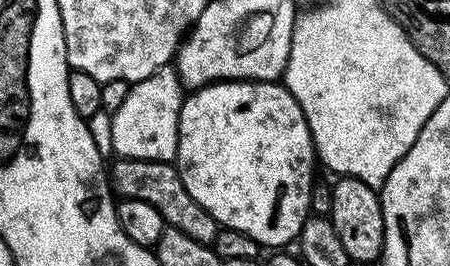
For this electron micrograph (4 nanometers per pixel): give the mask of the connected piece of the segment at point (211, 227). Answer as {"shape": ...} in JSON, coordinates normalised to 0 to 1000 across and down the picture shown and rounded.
{"shape":[[[264,590],[256,594],[253,605],[253,617],[249,609],[242,617],[240,669],[256,737],[276,748],[300,748],[302,756],[329,756],[329,771],[342,774],[356,801],[356,816],[364,816],[371,853],[400,861],[400,876],[409,876],[409,891],[427,891],[427,906],[444,906],[460,921],[471,921],[480,906],[480,876],[489,861],[480,816],[471,816],[471,801],[462,801],[462,786],[453,786],[453,771],[444,771],[444,756],[436,756],[436,741],[427,741],[427,726],[418,726],[418,711],[409,711],[409,680],[384,609]]]}

